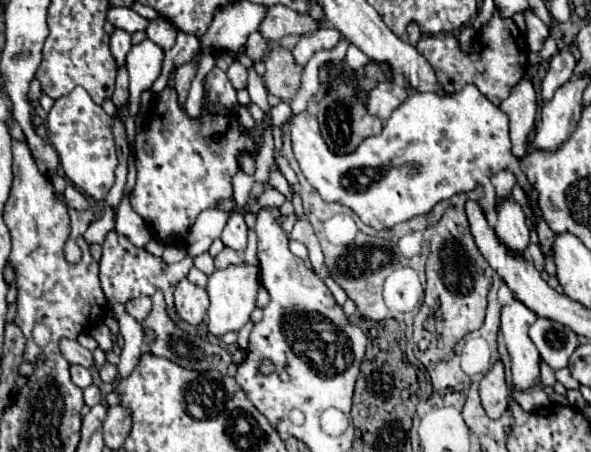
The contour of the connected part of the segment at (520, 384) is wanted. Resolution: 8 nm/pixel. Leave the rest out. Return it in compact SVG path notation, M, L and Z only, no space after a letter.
M518 300L502 308L500 330L504 334L504 342L512 358L512 388L522 392L534 386L542 386L540 354L528 338L528 328L536 322L536 318L538 316Z

